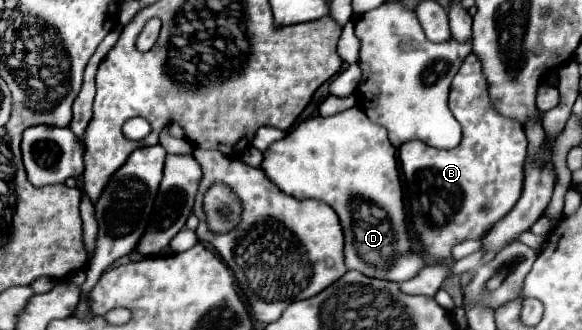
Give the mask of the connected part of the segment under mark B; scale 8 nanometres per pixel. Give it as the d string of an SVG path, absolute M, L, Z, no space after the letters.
M473 52L463 60L459 72L453 78L449 92L449 110L463 128L463 140L457 148L437 150L423 142L405 142L399 148L399 160L407 180L413 222L431 260L449 258L451 248L457 242L463 242L467 238L483 238L485 232L515 206L523 190L523 164L527 158L527 138L523 132L523 124L513 118L501 116L491 104L489 82L483 74L481 60L473 56Z

